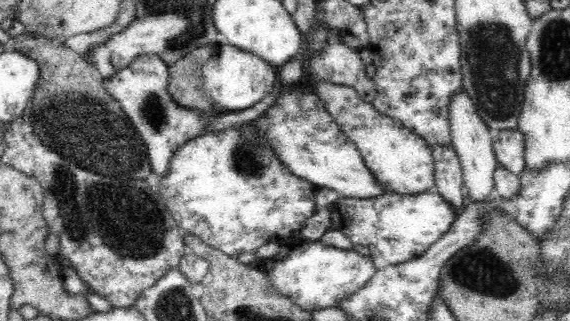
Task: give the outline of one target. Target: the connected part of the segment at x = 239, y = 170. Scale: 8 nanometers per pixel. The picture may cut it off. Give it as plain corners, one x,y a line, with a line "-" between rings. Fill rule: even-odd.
251,122
199,135
181,144
173,152
165,177
158,184
158,192
165,199
166,209
186,234
235,259
243,252
255,252
266,242
279,242
300,231
315,212
315,196
319,190
316,184
295,177

